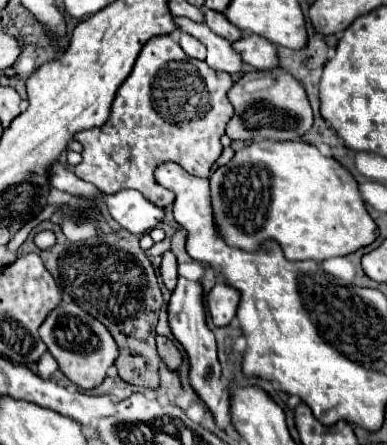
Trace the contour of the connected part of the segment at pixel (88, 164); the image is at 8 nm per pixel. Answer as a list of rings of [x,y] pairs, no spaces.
[[[170,35],[150,39],[142,47],[132,73],[116,93],[108,123],[74,135],[74,139],[82,145],[82,163],[74,167],[74,173],[82,181],[96,185],[106,195],[114,195],[122,189],[136,189],[158,207],[174,203],[174,195],[170,189],[154,187],[154,169],[160,163],[172,161],[196,177],[210,177],[212,165],[222,155],[220,137],[224,135],[224,129],[234,115],[234,109],[226,97],[232,83],[234,81],[228,73],[214,71],[206,65],[206,61],[190,59],[188,55],[184,55],[182,47]]]

